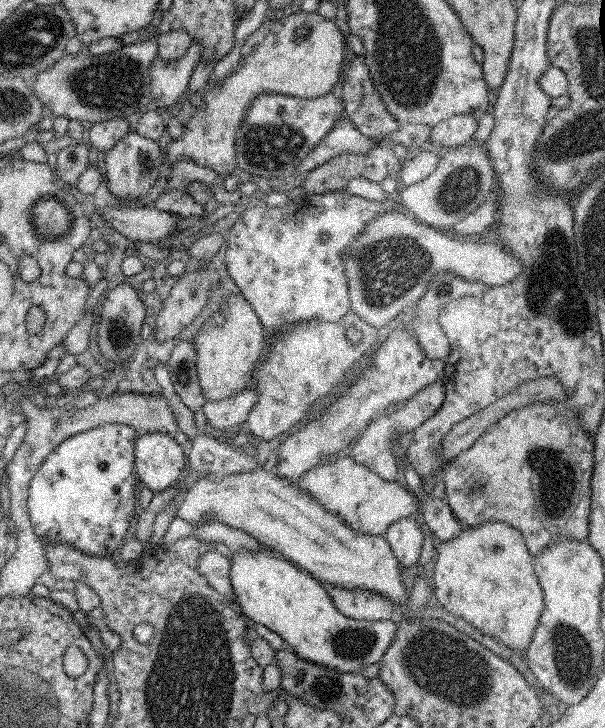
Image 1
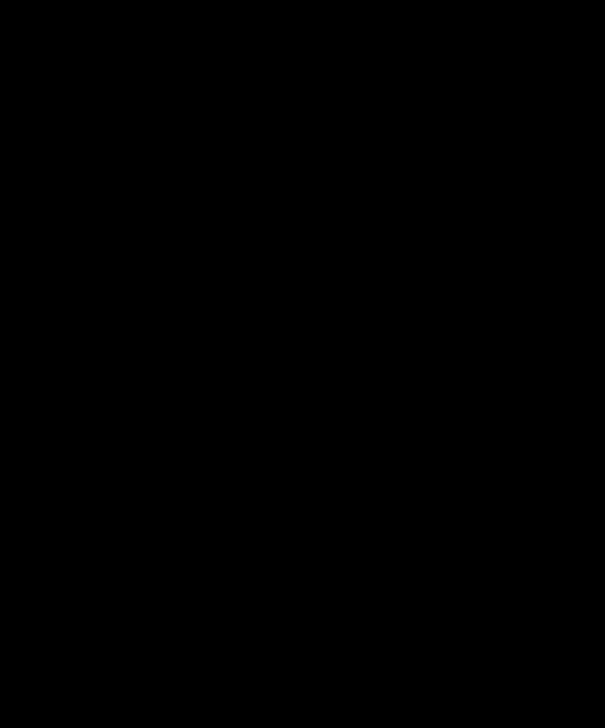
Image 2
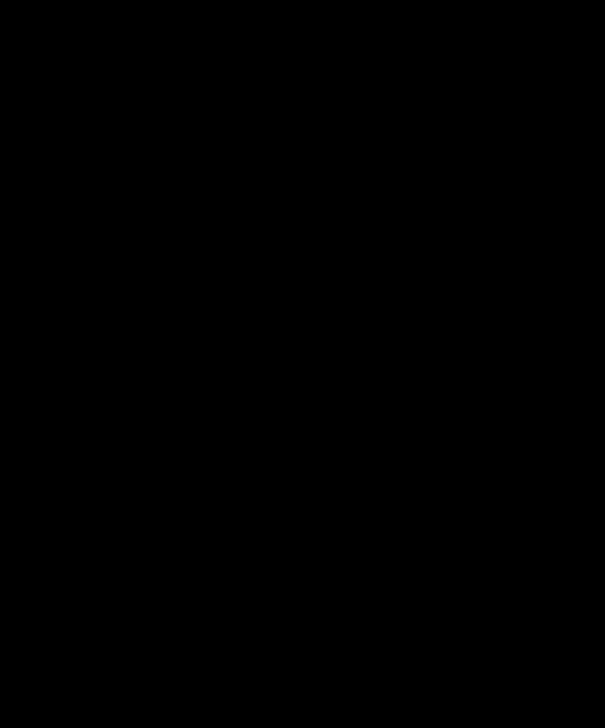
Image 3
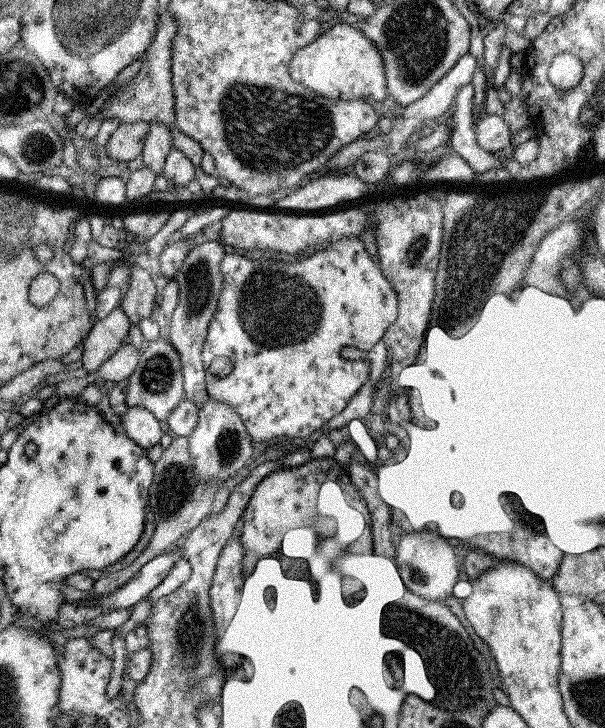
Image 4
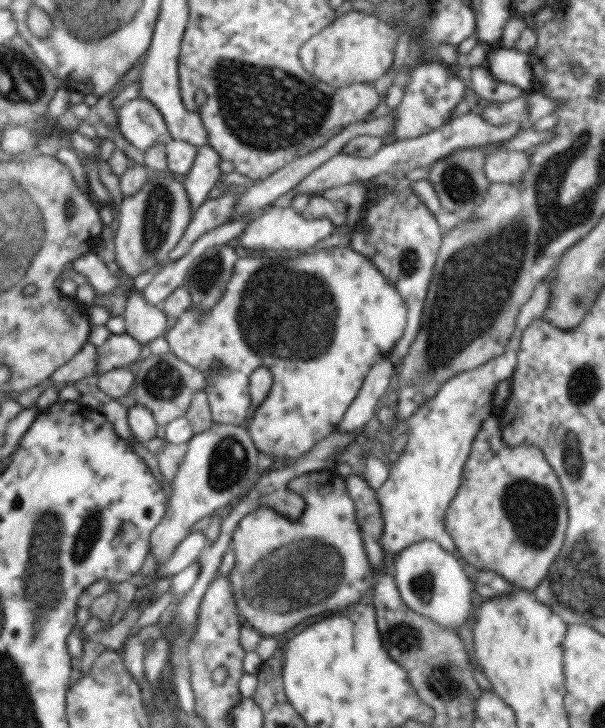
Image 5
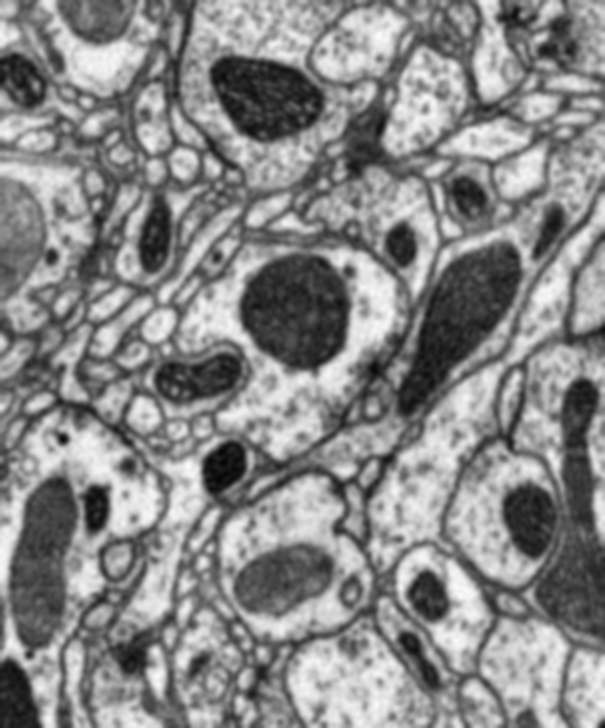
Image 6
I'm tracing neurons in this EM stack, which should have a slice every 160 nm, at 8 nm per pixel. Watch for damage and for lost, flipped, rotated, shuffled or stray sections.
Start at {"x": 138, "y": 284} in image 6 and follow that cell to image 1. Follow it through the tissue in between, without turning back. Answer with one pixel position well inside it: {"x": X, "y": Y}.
{"x": 132, "y": 165}

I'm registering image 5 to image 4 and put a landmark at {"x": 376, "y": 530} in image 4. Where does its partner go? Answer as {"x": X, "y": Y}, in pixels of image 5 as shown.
{"x": 376, "y": 537}

